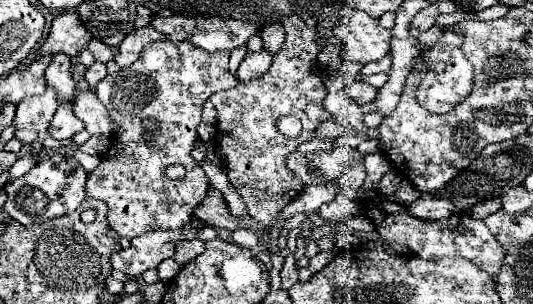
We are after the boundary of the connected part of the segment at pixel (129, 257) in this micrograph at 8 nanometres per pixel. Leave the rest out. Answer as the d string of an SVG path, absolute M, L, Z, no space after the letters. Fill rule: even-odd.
M201 222L201 224L185 224L179 230L159 230L159 232L149 232L137 238L131 238L131 246L111 254L111 264L115 270L121 270L131 276L141 276L149 268L157 268L163 260L171 258L175 254L175 246L185 240L197 238L197 232L207 228L211 224Z

